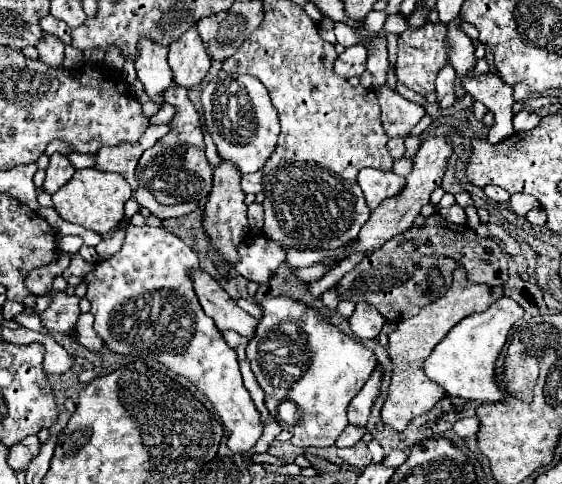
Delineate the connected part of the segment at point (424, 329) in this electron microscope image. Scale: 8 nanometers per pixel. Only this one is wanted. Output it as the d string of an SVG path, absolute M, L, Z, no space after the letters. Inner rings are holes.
M458 267L454 271L452 285L438 299L434 299L432 303L422 307L422 311L416 317L410 317L410 319L398 323L398 329L388 335L388 353L394 361L394 375L392 375L388 399L382 407L384 423L388 423L396 431L402 431L416 415L430 411L446 395L446 391L442 387L438 387L438 383L434 383L432 379L426 377L424 359L430 357L432 349L446 337L446 333L456 323L466 319L466 315L482 313L484 307L486 305L490 307L492 301L496 301L492 297L492 287L466 279L466 269Z

